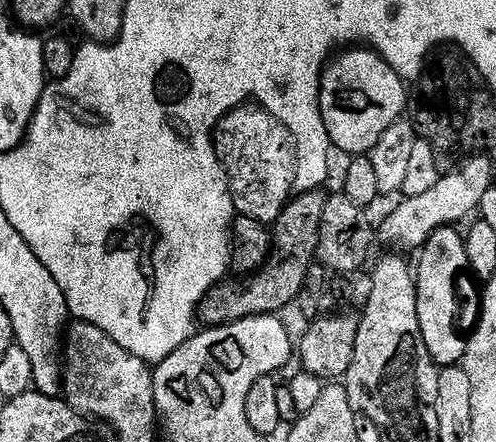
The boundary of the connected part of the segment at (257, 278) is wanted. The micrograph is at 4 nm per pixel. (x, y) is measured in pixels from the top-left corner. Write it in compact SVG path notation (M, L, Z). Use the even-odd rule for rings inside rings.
M322 190L317 191L305 191L299 194L296 194L294 198L290 200L290 202L285 207L284 211L280 213L280 217L273 224L273 239L277 244L277 253L272 254L271 258L267 260L267 264L263 267L260 267L259 270L255 271L253 274L246 277L236 278L234 281L236 283L227 283L228 281L220 282L219 286L212 287L210 291L207 292L205 298L203 298L198 306L198 322L202 324L204 328L208 327L223 327L226 323L236 323L237 321L241 321L242 319L248 319L249 317L253 317L254 315L279 315L283 313L283 310L286 309L287 306L294 304L299 294L303 290L303 286L306 283L306 277L312 271L312 268L316 266L317 256L319 254L319 234L321 233L321 213L325 213L325 201L327 200L327 195L324 194Z

